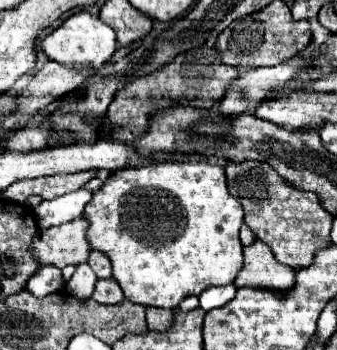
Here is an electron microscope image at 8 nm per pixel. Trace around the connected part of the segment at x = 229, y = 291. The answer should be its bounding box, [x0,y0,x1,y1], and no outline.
[200,284,236,312]

